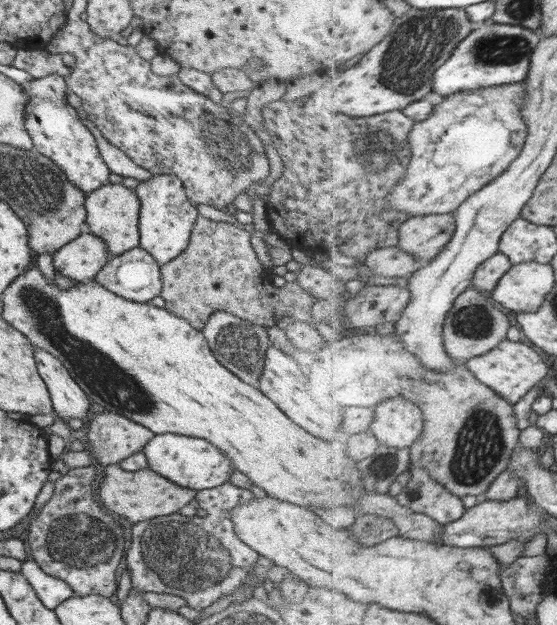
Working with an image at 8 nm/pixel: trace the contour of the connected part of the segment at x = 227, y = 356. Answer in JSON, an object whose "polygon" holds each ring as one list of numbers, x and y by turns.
{"polygon":[[216,311,210,315,206,324,202,327,201,335,220,363,227,371,252,387,258,387,258,379,263,371,265,351,270,346,267,331,260,325,253,325,245,320,236,318,231,314]]}

